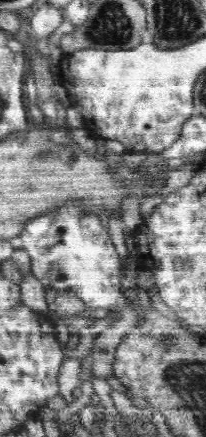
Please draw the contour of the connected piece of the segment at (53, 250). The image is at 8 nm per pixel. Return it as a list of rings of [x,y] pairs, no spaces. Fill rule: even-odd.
[[[67,202],[61,210],[55,210],[51,214],[31,220],[27,226],[23,226],[23,232],[19,234],[16,242],[17,246],[21,246],[29,254],[32,264],[31,274],[41,281],[44,287],[53,288],[57,292],[73,291],[77,298],[91,310],[116,308],[118,312],[123,312],[129,304],[129,300],[125,298],[125,291],[120,285],[123,260],[112,243],[108,229],[101,225],[99,217],[96,214],[95,216],[81,214],[84,210],[77,210],[77,208],[82,208],[80,202]]]

